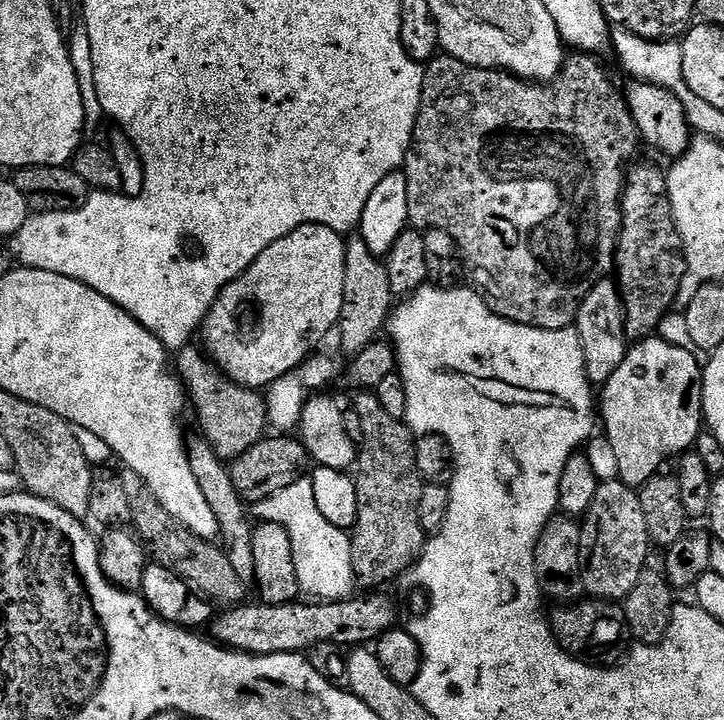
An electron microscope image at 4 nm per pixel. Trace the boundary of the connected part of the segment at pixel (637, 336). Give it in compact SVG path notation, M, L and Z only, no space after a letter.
M633 163L626 172L624 194L620 198L620 213L622 214L620 239L616 245L614 257L614 279L624 303L624 335L632 342L649 339L668 313L677 307L679 288L682 286L683 276L687 270L683 240L675 224L671 200L668 197L668 178L665 169L640 163Z

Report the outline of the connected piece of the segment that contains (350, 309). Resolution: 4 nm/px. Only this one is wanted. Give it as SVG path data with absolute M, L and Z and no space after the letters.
M349 239L344 249L346 250L346 286L338 333L340 332L341 346L348 351L349 357L354 357L376 343L381 333L387 329L388 321L394 311L394 295L390 278L387 277L385 261L373 254L364 240Z

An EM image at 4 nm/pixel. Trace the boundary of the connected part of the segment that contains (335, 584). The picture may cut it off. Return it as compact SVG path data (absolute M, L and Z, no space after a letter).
M311 479L306 484L296 480L293 482L296 488L290 485L286 486L288 492L278 490L278 494L274 494L276 500L271 496L259 500L254 505L254 516L257 521L282 526L290 534L294 570L301 593L309 592L312 595L309 597L320 602L347 600L358 588L356 575L352 572L352 538L345 529L331 525L322 516L314 492L308 492L310 483Z

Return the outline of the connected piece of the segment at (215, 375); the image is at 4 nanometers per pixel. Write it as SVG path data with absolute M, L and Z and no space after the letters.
M191 344L179 349L174 358L174 370L190 397L191 407L192 404L196 407L201 435L210 442L221 460L237 460L265 437L269 425L265 397L259 391L242 387L229 379L199 345Z

